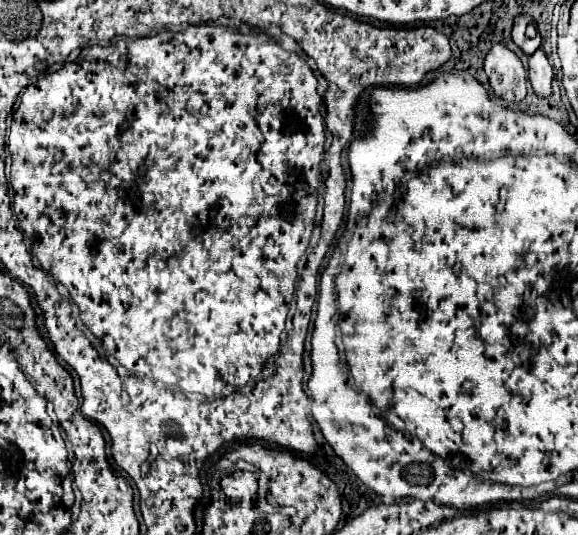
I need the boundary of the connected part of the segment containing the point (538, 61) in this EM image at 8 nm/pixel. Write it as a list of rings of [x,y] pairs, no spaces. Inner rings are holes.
[[[536,49],[528,57],[528,77],[534,87],[534,91],[542,97],[550,97],[552,93],[552,65],[548,63],[548,57],[542,49]]]

